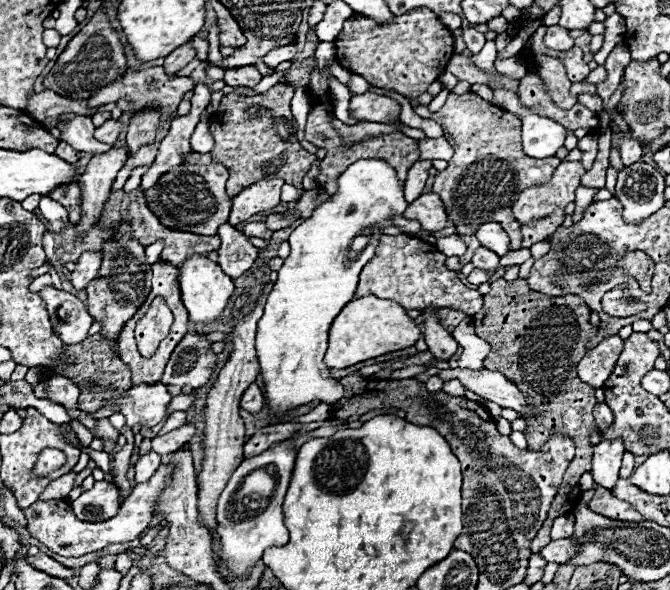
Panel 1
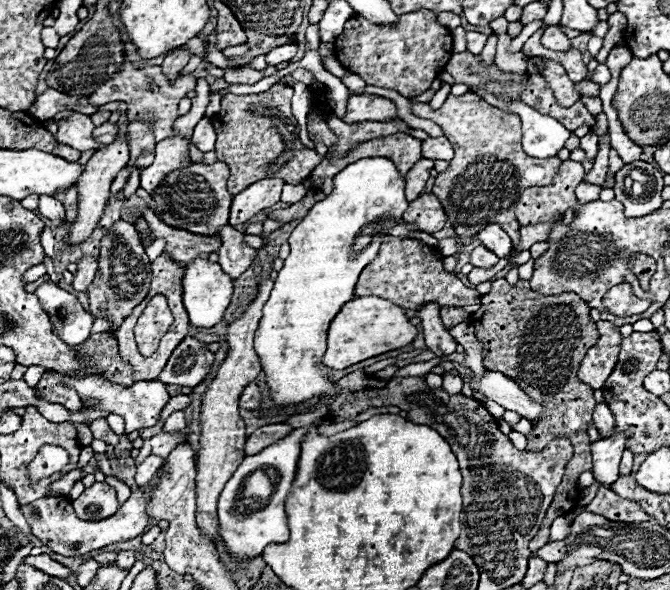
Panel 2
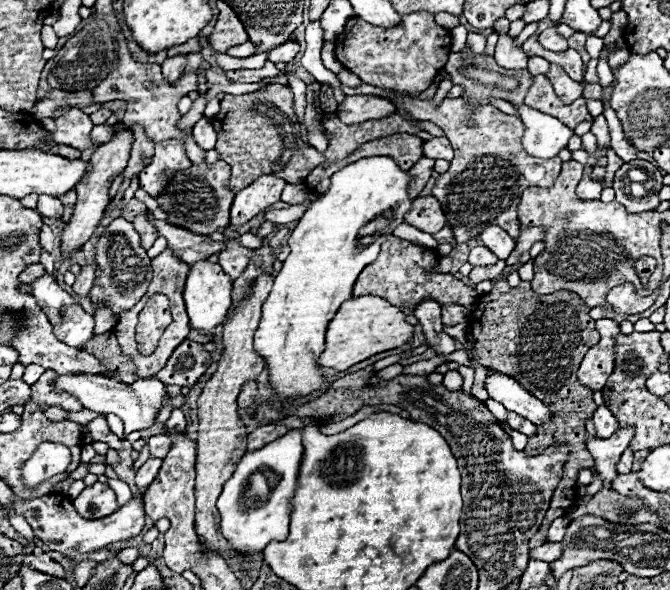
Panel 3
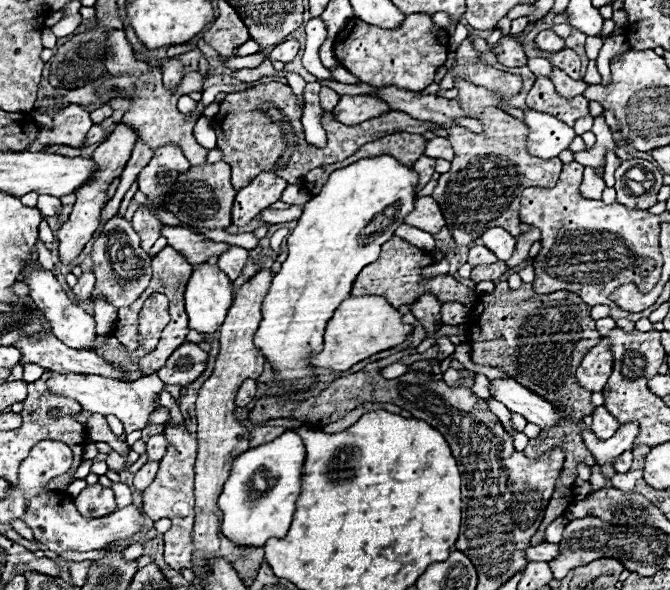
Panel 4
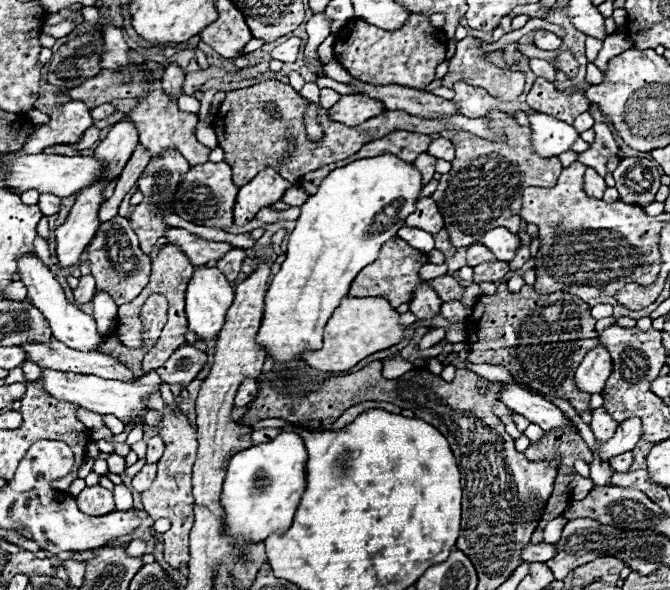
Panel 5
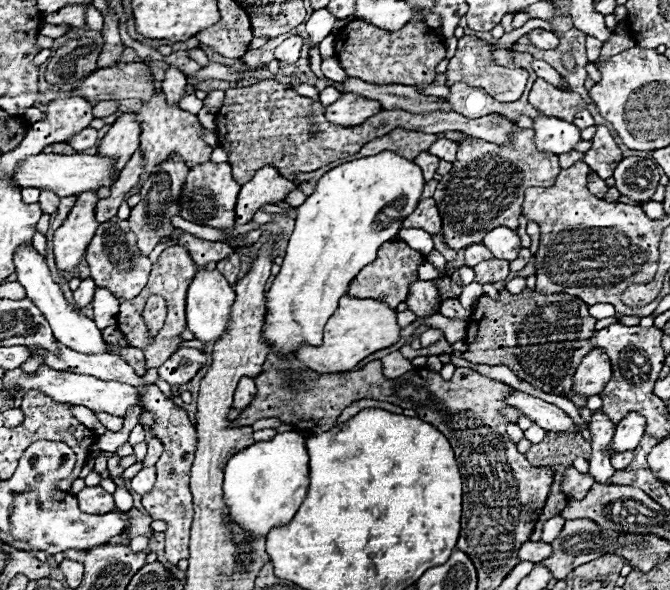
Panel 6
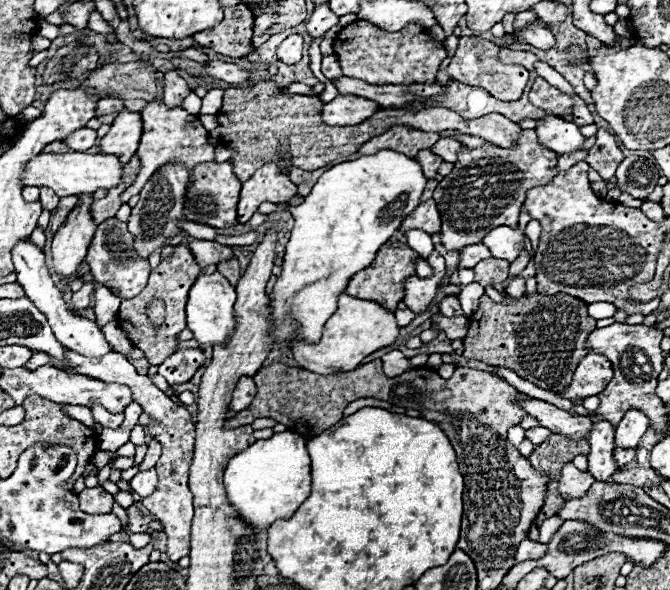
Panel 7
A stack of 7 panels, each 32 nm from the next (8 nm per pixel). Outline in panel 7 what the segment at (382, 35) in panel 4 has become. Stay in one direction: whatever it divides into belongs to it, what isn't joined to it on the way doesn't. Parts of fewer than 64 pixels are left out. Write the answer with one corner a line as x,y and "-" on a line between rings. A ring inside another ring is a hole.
366,20
344,26
334,42
344,76
360,78
368,84
432,84
440,62
446,58
442,44
436,44
422,24
408,24
398,32
386,32

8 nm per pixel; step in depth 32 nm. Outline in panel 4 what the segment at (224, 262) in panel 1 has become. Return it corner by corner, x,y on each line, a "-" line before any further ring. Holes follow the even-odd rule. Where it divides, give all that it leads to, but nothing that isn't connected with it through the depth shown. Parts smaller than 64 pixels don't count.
230,244
230,248
218,258
218,266
224,274
228,274
230,280
236,280
248,260
248,250

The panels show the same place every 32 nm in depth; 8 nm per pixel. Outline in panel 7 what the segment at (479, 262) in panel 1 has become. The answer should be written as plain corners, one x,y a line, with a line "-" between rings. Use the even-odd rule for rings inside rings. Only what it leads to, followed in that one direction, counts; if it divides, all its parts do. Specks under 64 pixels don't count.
472,244
462,248
462,256
460,256
460,264
458,268
472,268
472,264
478,264
480,260
492,256
490,250
484,244

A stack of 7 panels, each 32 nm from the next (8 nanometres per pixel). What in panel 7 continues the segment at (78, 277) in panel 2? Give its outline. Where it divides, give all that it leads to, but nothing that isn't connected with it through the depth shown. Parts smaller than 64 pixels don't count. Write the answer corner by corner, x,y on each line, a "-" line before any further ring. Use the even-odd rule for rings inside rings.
84,282
84,284
82,284
82,288
80,288
78,292
74,292
74,296
72,296
72,302
74,302
72,310
74,310
74,312
82,312
84,308
88,308
92,292
94,292
94,284

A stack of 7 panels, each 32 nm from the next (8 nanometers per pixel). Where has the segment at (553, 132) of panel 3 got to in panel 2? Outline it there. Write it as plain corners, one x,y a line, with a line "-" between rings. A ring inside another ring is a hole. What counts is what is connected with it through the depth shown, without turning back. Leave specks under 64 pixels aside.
496,96
496,98
504,100
510,112
522,118
522,146
528,156
552,158
558,154
560,148
564,148
564,142
568,140
570,130
566,130
558,120
544,116
510,96

